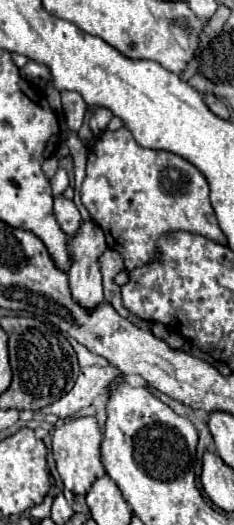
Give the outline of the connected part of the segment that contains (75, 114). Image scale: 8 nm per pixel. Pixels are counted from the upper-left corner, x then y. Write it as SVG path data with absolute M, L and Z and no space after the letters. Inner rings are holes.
M63 91L61 92L61 101L68 128L80 130L82 118L84 118L84 112L86 112L84 98L80 98L80 94L76 94L75 91Z

